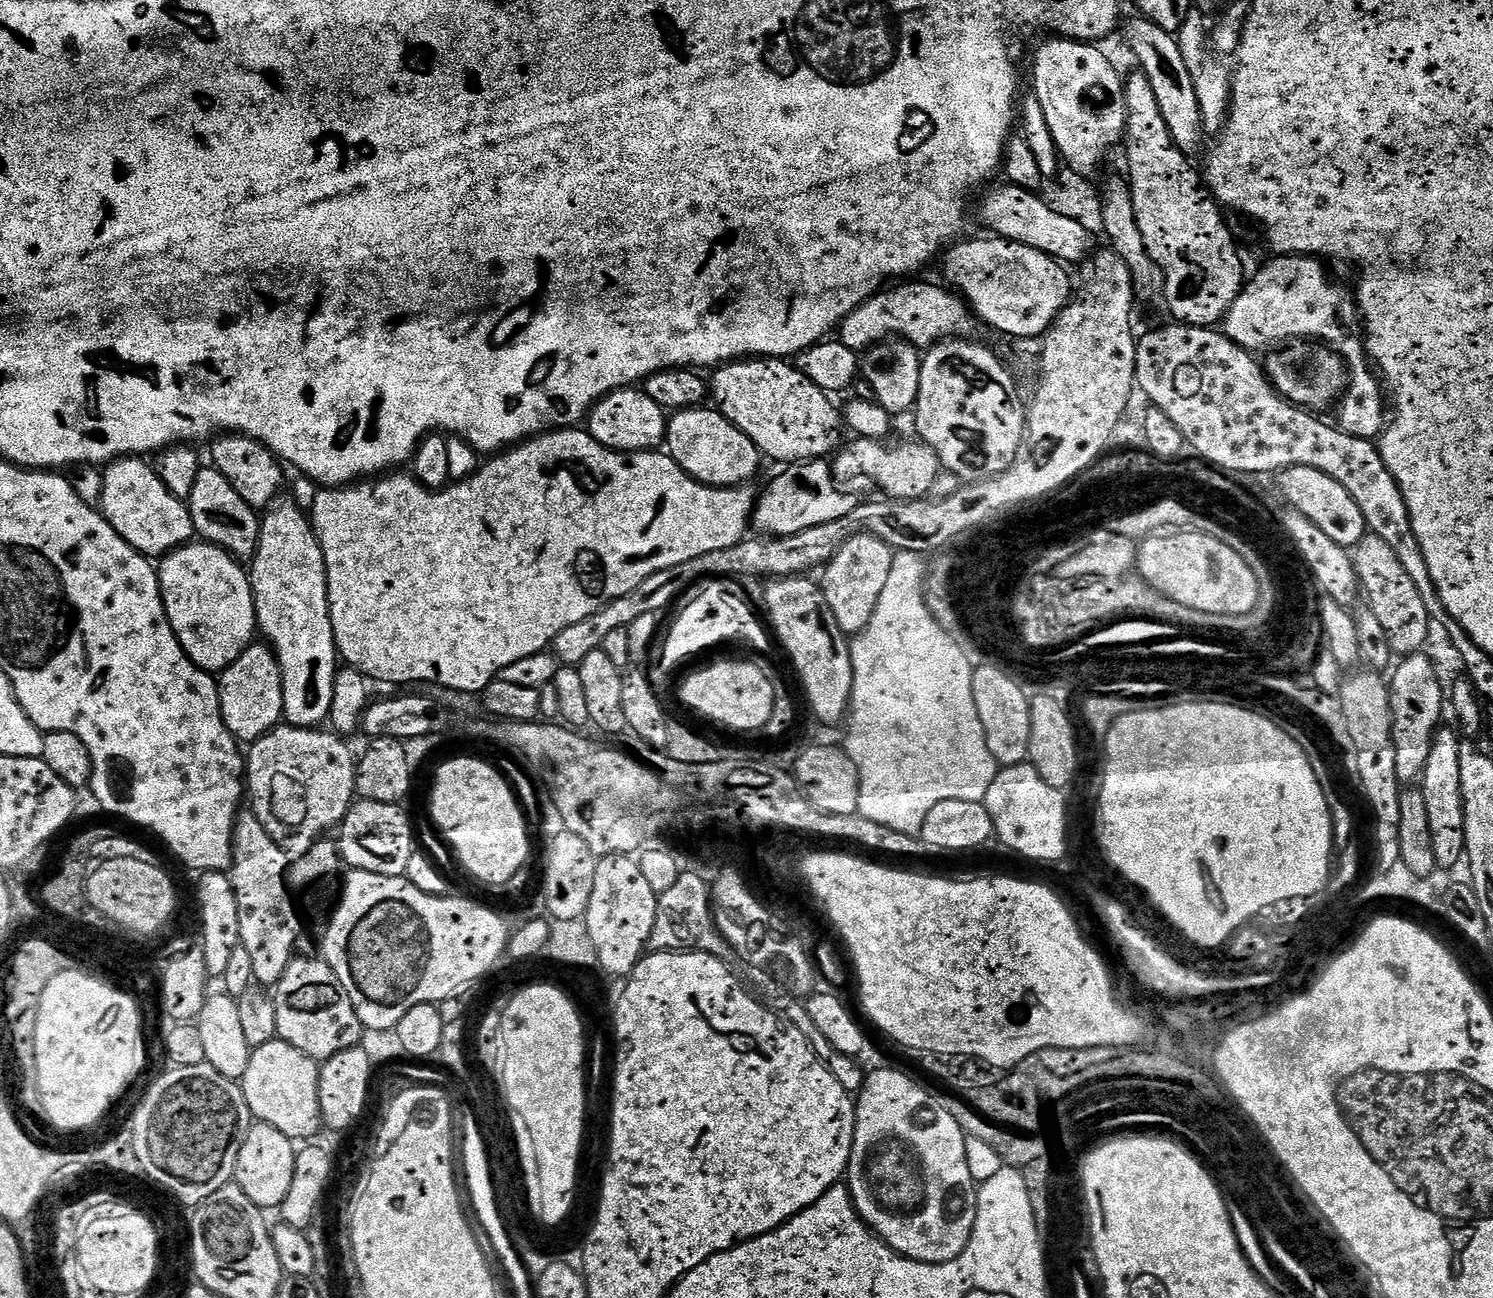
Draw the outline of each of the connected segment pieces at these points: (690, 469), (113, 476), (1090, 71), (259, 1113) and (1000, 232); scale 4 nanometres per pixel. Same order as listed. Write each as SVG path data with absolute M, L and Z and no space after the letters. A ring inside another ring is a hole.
M693 406L675 413L668 421L666 451L690 478L711 488L747 485L762 463L754 442L712 406Z
M147 459L113 460L103 473L104 493L98 505L99 511L103 512L106 522L118 530L121 538L134 546L134 550L149 558L163 558L175 548L193 543L196 531L187 503L174 498L174 494L166 490L166 482L158 478L155 467Z
M1048 38L1052 40L1044 40L1036 48L1036 53L1032 56L1032 86L1030 86L1031 93L1035 94L1038 101L1042 104L1043 113L1046 114L1046 123L1050 126L1050 132L1054 138L1054 146L1059 152L1059 159L1066 165L1068 163L1067 171L1069 173L1076 173L1087 178L1095 177L1095 172L1099 170L1104 164L1104 159L1112 152L1112 147L1116 143L1123 141L1126 136L1126 129L1128 126L1128 107L1124 101L1124 86L1126 83L1125 77L1120 77L1118 69L1112 65L1112 60L1103 52L1103 47L1097 46L1092 42L1085 42L1083 40L1069 40L1067 38Z
M279 1038L253 1048L246 1074L238 1083L244 1092L246 1106L250 1106L253 1117L259 1123L282 1130L282 1134L293 1142L308 1142L319 1137L316 1135L322 1129L318 1098L320 1064L302 1050Z
M1012 183L1002 184L994 188L989 187L982 202L984 220L995 231L993 233L997 237L1042 250L1047 256L1070 266L1084 261L1086 254L1091 255L1097 249L1098 243L1096 244L1094 233L1086 230L1076 220L1061 216L1048 208L1041 195Z

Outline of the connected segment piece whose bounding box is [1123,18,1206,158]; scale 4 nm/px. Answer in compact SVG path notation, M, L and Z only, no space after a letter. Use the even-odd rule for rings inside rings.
M1135 19L1128 25L1127 23L1123 25L1124 40L1132 47L1132 52L1140 63L1137 64L1139 71L1146 74L1150 86L1154 89L1154 98L1158 101L1158 110L1162 110L1166 127L1170 129L1170 138L1174 138L1178 150L1182 150L1189 158L1195 157L1196 144L1206 140L1206 133L1194 80L1190 76L1185 59L1182 58L1177 37L1171 32L1162 30L1162 26L1158 26L1152 20Z

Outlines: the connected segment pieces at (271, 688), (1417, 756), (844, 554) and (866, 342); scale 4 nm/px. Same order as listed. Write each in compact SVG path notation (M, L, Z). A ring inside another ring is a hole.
M253 642L247 650L229 666L226 671L219 673L220 686L220 713L222 722L226 722L226 730L238 742L255 742L260 740L267 732L271 732L284 720L284 699L282 698L282 674L280 663L276 660L276 654L264 642Z
M1424 654L1403 657L1391 673L1390 687L1394 721L1392 733L1395 757L1398 761L1398 778L1401 785L1412 786L1421 779L1424 768L1429 760L1433 759L1432 748L1434 749L1436 733L1442 724L1442 706L1446 693L1435 676L1435 666Z
M860 535L846 541L823 569L824 597L830 610L834 610L834 622L838 622L845 636L849 638L859 636L866 630L870 618L874 618L878 598L882 598L886 578L890 578L893 555L894 549L886 542L880 541L878 537Z
M900 282L895 286L885 287L883 290L876 293L875 296L870 297L870 299L863 304L861 308L855 308L845 320L838 325L838 340L850 348L850 350L856 352L857 354L863 353L865 350L872 347L873 344L880 343L881 340L887 340L889 338L899 338L901 340L908 340L911 344L916 345L917 348L921 350L927 350L945 340L950 340L953 338L968 338L973 335L972 333L972 320L974 321L973 313L970 311L969 305L965 303L963 299L955 291L949 290L947 287L939 288L936 284L904 284L908 282Z

